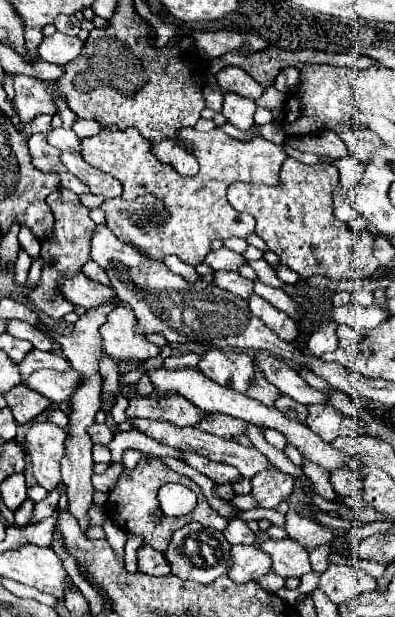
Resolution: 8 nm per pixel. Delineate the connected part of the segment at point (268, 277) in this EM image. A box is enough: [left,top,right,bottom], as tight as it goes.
[250,258,284,288]

